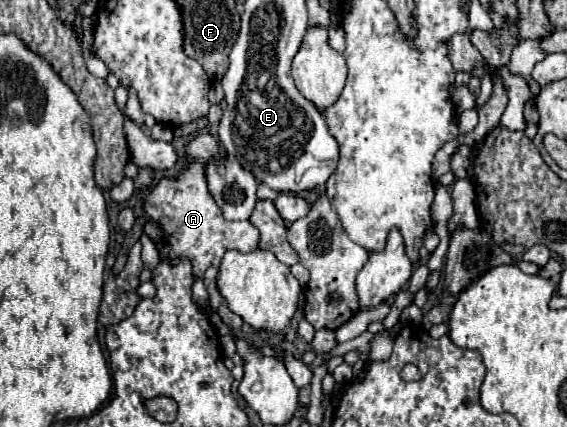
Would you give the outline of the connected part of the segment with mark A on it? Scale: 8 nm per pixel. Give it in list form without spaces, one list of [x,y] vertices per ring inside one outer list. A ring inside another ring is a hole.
[[[209,133],[199,135],[187,145],[189,167],[177,179],[161,179],[145,197],[147,215],[161,225],[165,241],[171,245],[171,257],[189,257],[195,277],[201,277],[207,267],[219,267],[223,253],[229,249],[249,253],[257,249],[259,231],[249,221],[227,221],[207,191],[203,165],[223,153],[217,139]]]

